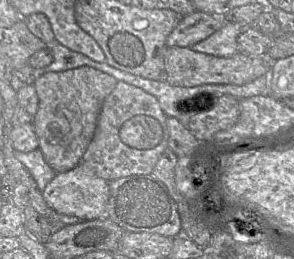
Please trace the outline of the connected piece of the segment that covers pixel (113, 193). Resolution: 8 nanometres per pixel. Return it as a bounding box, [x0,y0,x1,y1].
[106,174,181,238]

